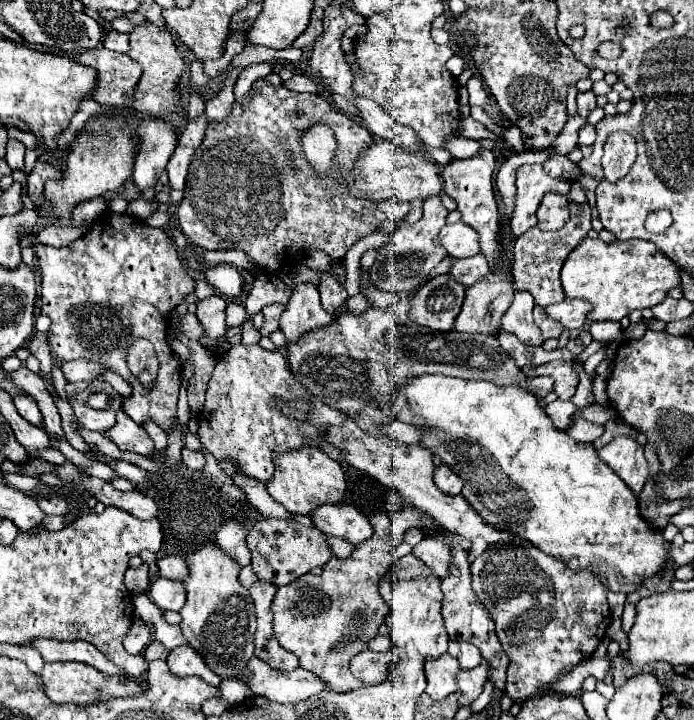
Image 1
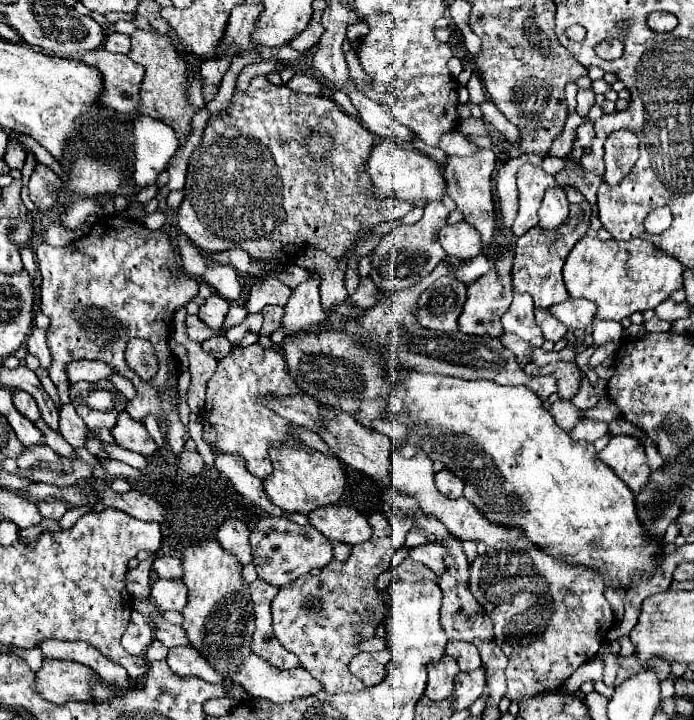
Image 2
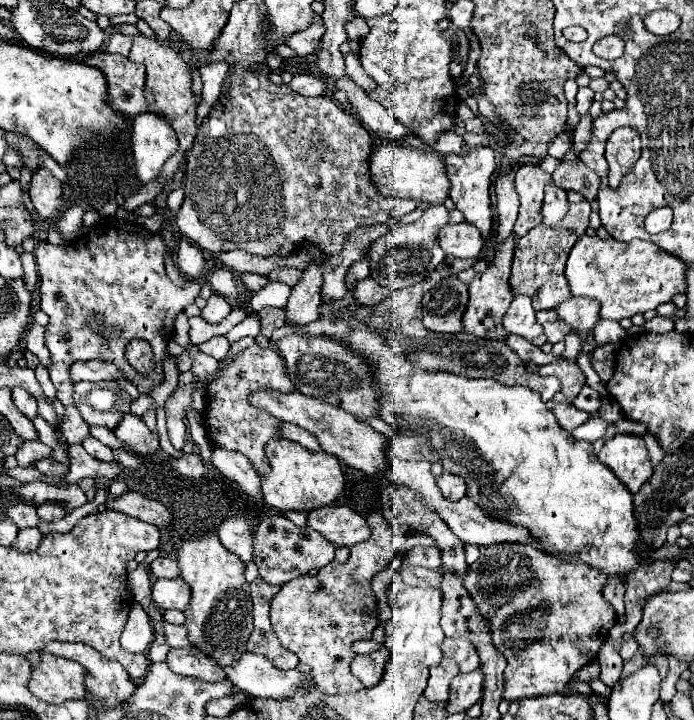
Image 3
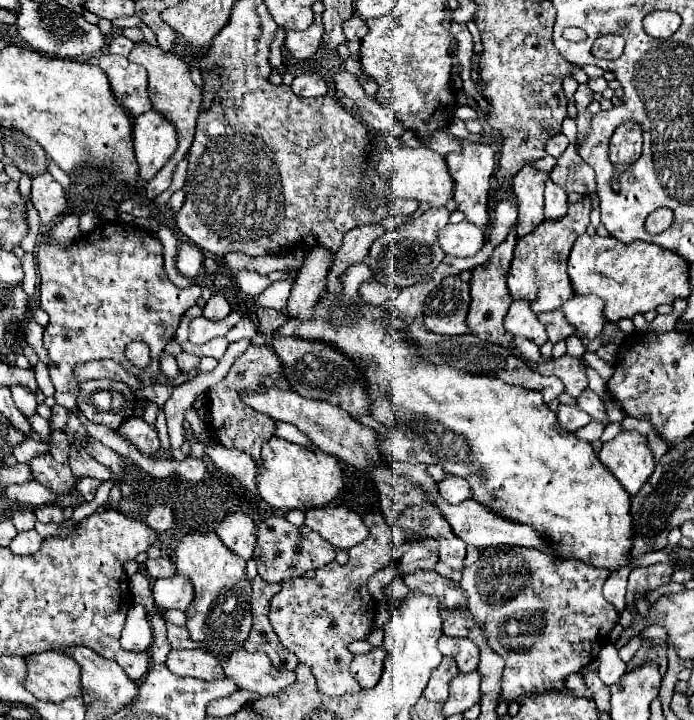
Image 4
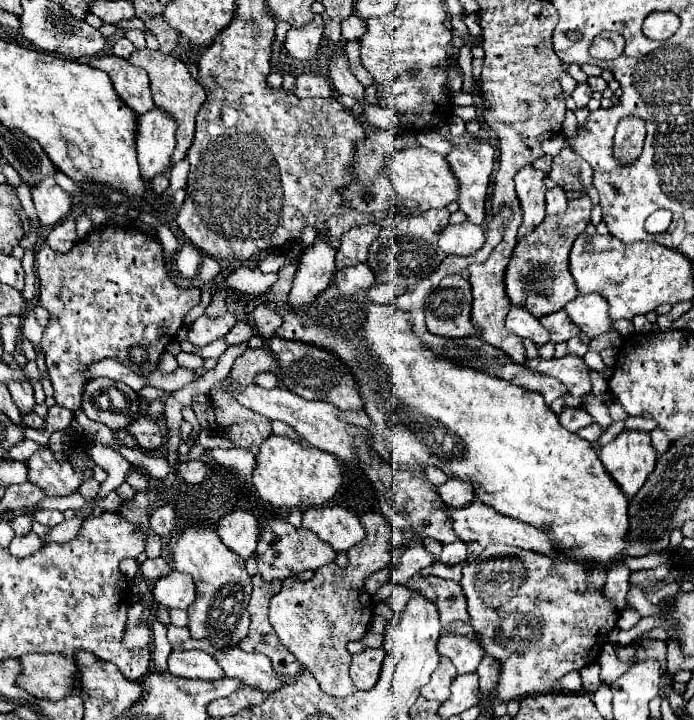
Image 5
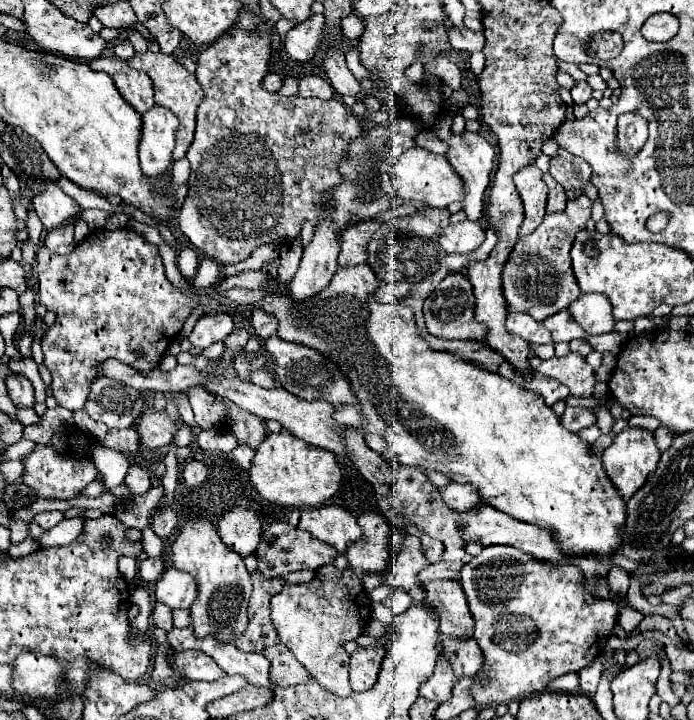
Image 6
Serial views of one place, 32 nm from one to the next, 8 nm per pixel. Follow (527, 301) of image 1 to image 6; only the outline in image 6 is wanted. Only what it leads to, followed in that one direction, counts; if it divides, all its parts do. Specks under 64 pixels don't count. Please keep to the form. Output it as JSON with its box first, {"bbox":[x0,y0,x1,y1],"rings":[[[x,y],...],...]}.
{"bbox":[506,314,552,344],"rings":[[[508,314],[506,328],[508,328],[508,332],[518,334],[526,342],[532,342],[532,344],[552,344],[552,338],[548,336],[548,330],[544,328],[544,324],[538,324],[528,314]]]}

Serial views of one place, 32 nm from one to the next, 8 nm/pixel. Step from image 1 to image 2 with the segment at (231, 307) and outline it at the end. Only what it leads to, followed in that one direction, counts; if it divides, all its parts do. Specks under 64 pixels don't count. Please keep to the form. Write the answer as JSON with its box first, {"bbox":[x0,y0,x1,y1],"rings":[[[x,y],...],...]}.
{"bbox":[222,306,248,332],"rings":[[[230,306],[230,312],[228,312],[228,316],[226,316],[224,324],[222,324],[222,332],[226,332],[226,330],[230,330],[232,326],[240,324],[246,316],[248,316],[248,312],[246,312],[242,306]]]}

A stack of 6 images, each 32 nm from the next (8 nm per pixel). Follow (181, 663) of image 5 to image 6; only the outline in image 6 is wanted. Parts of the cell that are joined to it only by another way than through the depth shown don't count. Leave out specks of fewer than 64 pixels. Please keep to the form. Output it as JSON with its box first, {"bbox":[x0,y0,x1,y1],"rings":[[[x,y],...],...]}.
{"bbox":[172,650,224,682],"rings":[[[186,650],[186,652],[178,652],[174,656],[174,664],[172,664],[174,672],[186,680],[206,680],[206,682],[214,682],[224,674],[224,670],[212,660],[208,658],[204,652],[200,650]]]}

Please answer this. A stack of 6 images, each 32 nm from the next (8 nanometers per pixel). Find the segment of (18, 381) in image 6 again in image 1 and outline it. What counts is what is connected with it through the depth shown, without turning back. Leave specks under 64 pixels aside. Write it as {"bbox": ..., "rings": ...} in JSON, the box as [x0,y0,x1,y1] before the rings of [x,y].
{"bbox":[14,394,42,426],"rings":[[[22,394],[22,396],[16,396],[14,398],[14,404],[16,404],[16,410],[20,412],[22,418],[26,418],[30,424],[34,426],[40,426],[42,422],[42,416],[40,416],[40,410],[36,406],[36,400],[32,400],[32,396],[28,394]]]}

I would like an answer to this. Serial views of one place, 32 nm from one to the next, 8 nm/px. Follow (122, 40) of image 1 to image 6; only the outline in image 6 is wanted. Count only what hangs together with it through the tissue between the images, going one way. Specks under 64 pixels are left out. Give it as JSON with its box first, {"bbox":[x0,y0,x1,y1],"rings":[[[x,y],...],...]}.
{"bbox":[114,40,134,60],"rings":[[[124,40],[124,42],[118,42],[116,46],[114,46],[114,54],[120,58],[120,60],[130,60],[132,56],[134,56],[134,48],[132,48],[132,44],[128,42],[128,40]]]}

